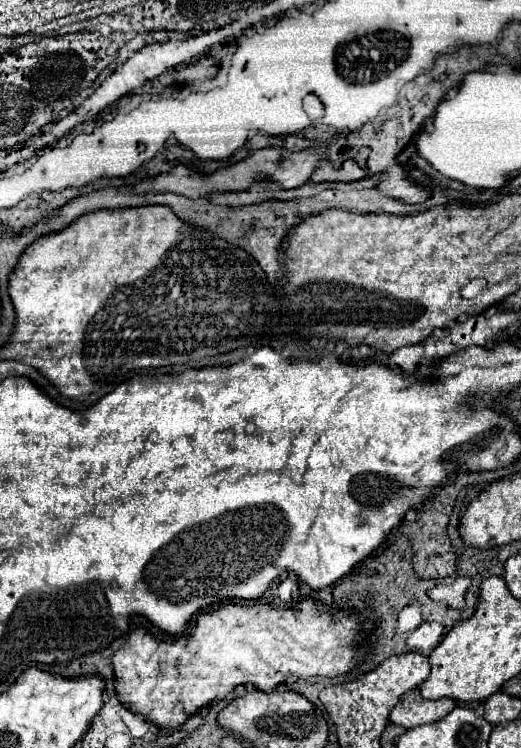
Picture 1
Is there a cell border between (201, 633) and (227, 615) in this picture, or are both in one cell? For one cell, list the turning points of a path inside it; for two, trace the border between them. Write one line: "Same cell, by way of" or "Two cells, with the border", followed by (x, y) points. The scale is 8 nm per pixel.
Same cell, by way of (225, 630)

